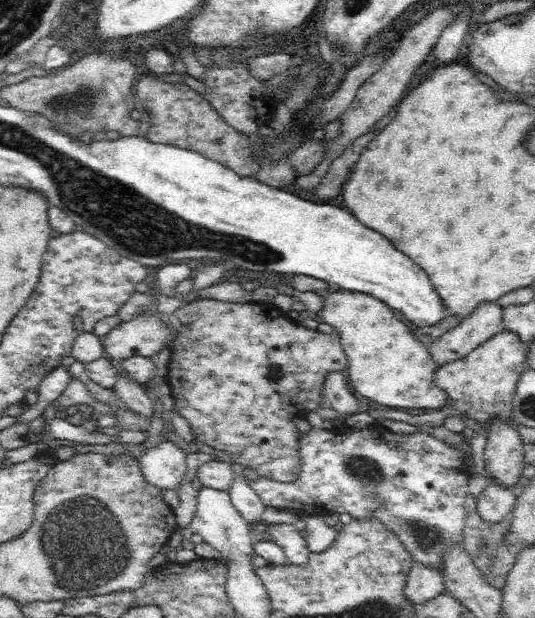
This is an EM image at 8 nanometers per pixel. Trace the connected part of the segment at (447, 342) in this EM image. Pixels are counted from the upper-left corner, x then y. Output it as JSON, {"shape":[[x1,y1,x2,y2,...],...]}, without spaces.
{"shape":[[481,302,461,323,428,345,437,368,453,360,463,360,485,340,503,331,503,308,497,302]]}

